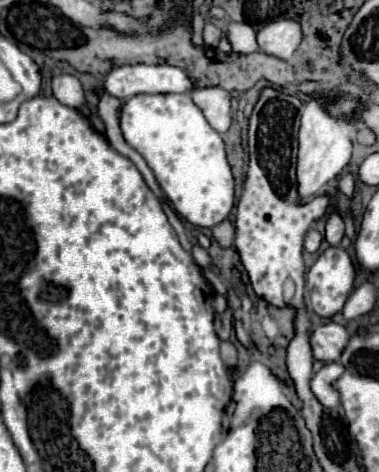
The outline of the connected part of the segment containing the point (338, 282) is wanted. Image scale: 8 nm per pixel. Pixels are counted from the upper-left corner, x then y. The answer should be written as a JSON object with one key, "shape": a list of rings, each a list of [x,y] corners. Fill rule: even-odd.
{"shape":[[[329,246],[307,272],[309,308],[319,316],[341,312],[355,282],[355,266],[341,246]]]}

